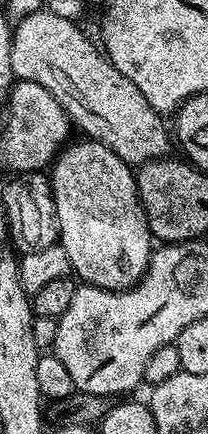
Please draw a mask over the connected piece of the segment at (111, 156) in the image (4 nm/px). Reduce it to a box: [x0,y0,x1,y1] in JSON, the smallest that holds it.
[51,141,155,291]

